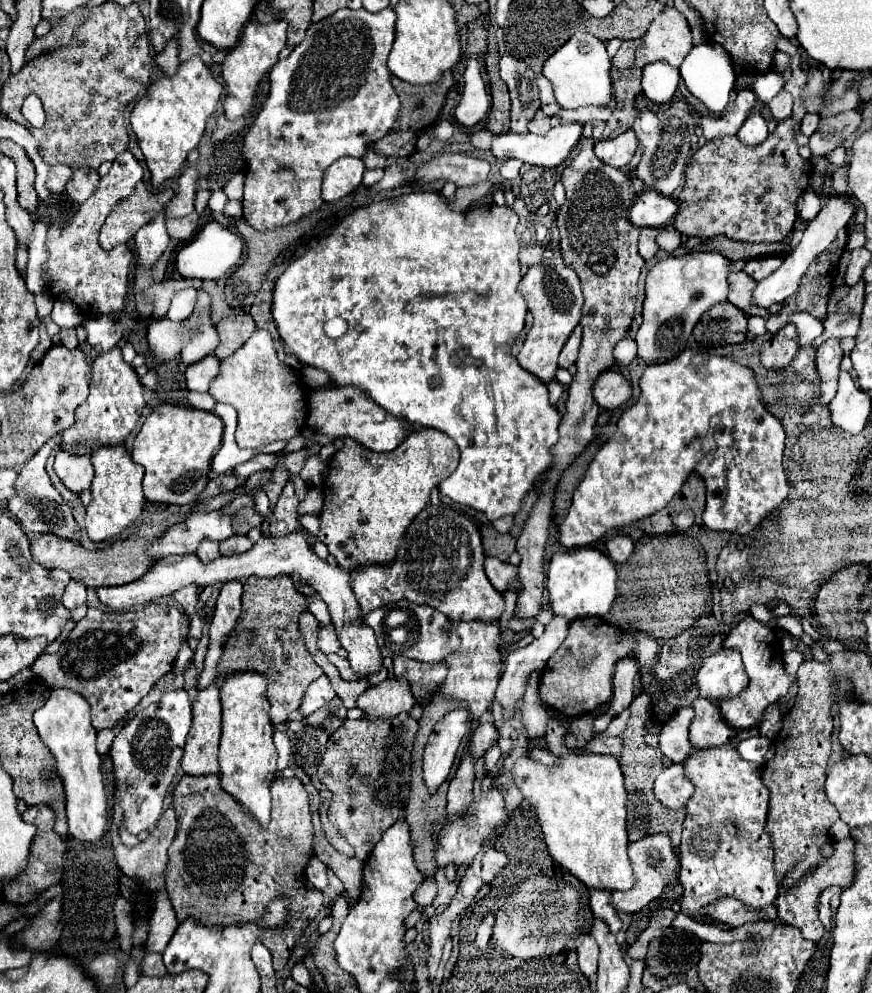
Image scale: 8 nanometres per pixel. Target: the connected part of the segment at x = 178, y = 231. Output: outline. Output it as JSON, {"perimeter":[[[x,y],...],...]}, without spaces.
{"perimeter":[[[193,211],[185,217],[179,217],[179,219],[167,219],[167,233],[171,239],[177,239],[177,241],[187,241],[191,239],[191,235],[195,233],[197,229],[197,221],[199,221],[199,215]]]}

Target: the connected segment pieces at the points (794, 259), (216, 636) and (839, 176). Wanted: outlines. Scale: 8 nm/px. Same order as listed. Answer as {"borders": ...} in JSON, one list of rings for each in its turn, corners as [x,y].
{"borders":[[[[831,197],[831,199],[821,207],[819,215],[807,223],[807,229],[805,229],[805,233],[803,233],[803,239],[801,239],[801,243],[795,247],[795,251],[791,251],[791,253],[785,257],[783,265],[781,265],[775,273],[771,273],[771,275],[767,275],[763,281],[759,281],[759,285],[757,285],[755,293],[753,293],[757,305],[761,305],[761,307],[771,307],[773,303],[783,303],[789,295],[793,295],[793,293],[797,291],[797,287],[799,287],[799,283],[801,283],[807,267],[817,259],[819,253],[823,253],[823,251],[833,243],[833,239],[837,237],[839,229],[843,229],[843,227],[851,221],[853,213],[855,213],[855,205],[851,203],[851,199]]],[[[229,581],[229,583],[223,583],[223,587],[219,591],[219,599],[217,599],[215,613],[213,613],[211,627],[209,627],[209,637],[211,637],[209,651],[205,655],[205,667],[199,675],[197,689],[205,689],[219,681],[217,663],[221,659],[225,639],[229,637],[229,633],[233,631],[233,627],[241,615],[241,589],[243,589],[243,585],[239,581]]],[[[847,165],[833,173],[831,177],[831,189],[835,195],[845,195],[847,193]]]]}

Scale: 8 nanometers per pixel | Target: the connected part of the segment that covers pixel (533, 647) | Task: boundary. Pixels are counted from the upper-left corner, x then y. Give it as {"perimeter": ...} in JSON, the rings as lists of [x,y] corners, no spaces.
{"perimeter":[[[553,617],[553,621],[545,627],[545,633],[535,639],[531,645],[523,647],[523,649],[517,649],[513,653],[509,653],[507,657],[507,663],[505,663],[505,671],[499,679],[499,687],[497,687],[497,693],[495,693],[495,699],[499,701],[499,705],[503,707],[503,715],[505,719],[511,719],[515,709],[517,709],[517,701],[521,699],[521,691],[525,691],[525,679],[529,679],[529,675],[533,671],[541,671],[545,667],[545,663],[549,661],[549,657],[561,647],[561,643],[565,641],[565,635],[567,635],[567,629],[569,629],[569,623],[563,619],[563,617]]]}

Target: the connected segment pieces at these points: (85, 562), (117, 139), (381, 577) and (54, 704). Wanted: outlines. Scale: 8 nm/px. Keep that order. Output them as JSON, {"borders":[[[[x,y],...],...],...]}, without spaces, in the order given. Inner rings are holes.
{"borders":[[[[155,511],[151,515],[151,521],[145,521],[137,529],[137,533],[133,533],[131,537],[127,537],[123,541],[117,541],[113,547],[99,549],[99,551],[87,551],[79,543],[59,539],[51,533],[27,533],[27,535],[31,539],[31,555],[41,567],[65,569],[75,581],[83,583],[85,587],[95,589],[101,585],[125,585],[125,583],[141,579],[145,575],[145,571],[149,571],[149,567],[153,567],[153,563],[155,563],[155,559],[149,559],[147,545],[153,543],[153,539],[159,539],[179,519],[183,519],[183,515],[173,515],[169,511]],[[115,557],[117,557],[117,561],[115,561]]],[[[103,3],[89,9],[87,21],[75,29],[67,47],[35,57],[17,75],[11,75],[3,85],[1,111],[35,135],[41,157],[49,165],[63,163],[71,169],[87,167],[97,171],[101,163],[113,161],[127,149],[125,109],[129,103],[141,99],[153,81],[153,57],[149,53],[149,37],[145,35],[139,5],[119,7],[117,3]],[[31,93],[39,95],[47,113],[41,129],[33,129],[21,115],[23,99]]],[[[427,505],[419,517],[409,525],[405,539],[397,551],[395,563],[381,567],[359,567],[351,573],[351,587],[357,595],[363,615],[387,603],[407,599],[417,605],[429,605],[445,613],[453,621],[499,621],[505,599],[491,587],[483,571],[483,547],[481,535],[473,521],[451,507]]],[[[51,689],[49,699],[41,709],[33,715],[35,727],[43,743],[51,749],[53,757],[57,759],[57,771],[65,785],[67,795],[67,821],[71,837],[79,841],[99,841],[107,831],[107,795],[103,785],[101,773],[101,759],[95,749],[95,735],[97,731],[89,719],[89,703],[83,695],[77,695],[69,689]]]]}

